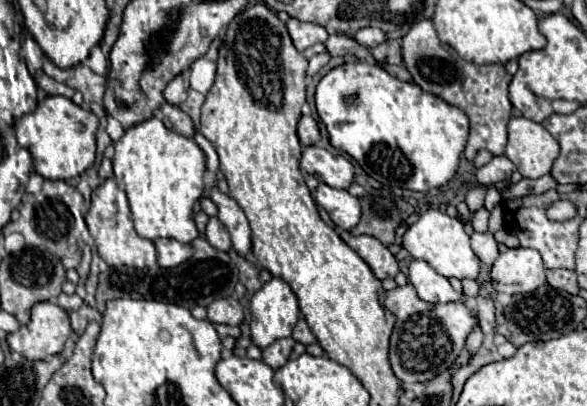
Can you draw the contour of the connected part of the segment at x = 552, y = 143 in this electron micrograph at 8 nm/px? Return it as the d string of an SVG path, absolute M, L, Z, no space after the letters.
M511 117L505 155L523 177L537 179L551 171L553 161L559 157L559 143L541 123Z

